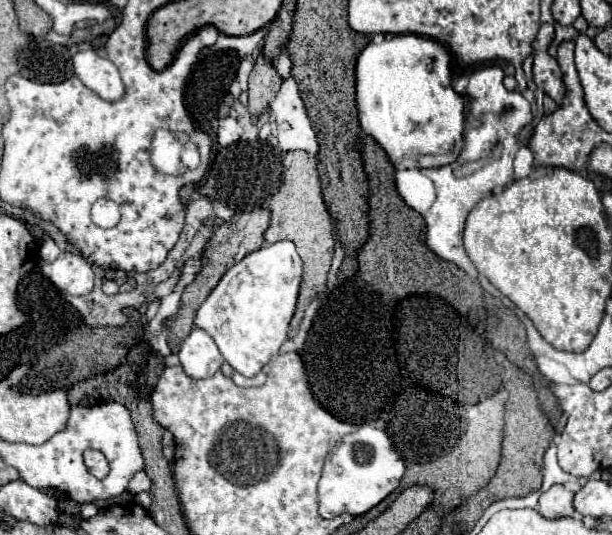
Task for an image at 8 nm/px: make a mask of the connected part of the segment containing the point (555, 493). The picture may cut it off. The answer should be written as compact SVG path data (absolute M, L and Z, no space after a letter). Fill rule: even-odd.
M551 486L547 492L539 496L539 514L543 518L563 518L571 516L573 510L573 492L569 492L565 486Z

